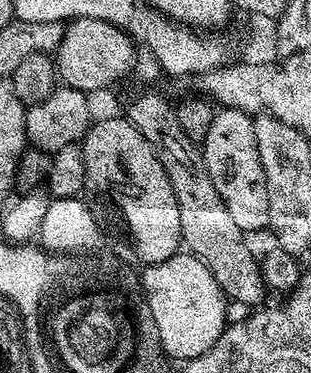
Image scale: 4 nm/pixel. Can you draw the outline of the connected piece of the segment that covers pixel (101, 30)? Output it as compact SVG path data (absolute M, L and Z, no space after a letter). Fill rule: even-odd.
M73 19L65 26L62 41L56 46L54 62L63 86L93 93L126 78L136 63L136 51L137 44L122 28L101 19Z

